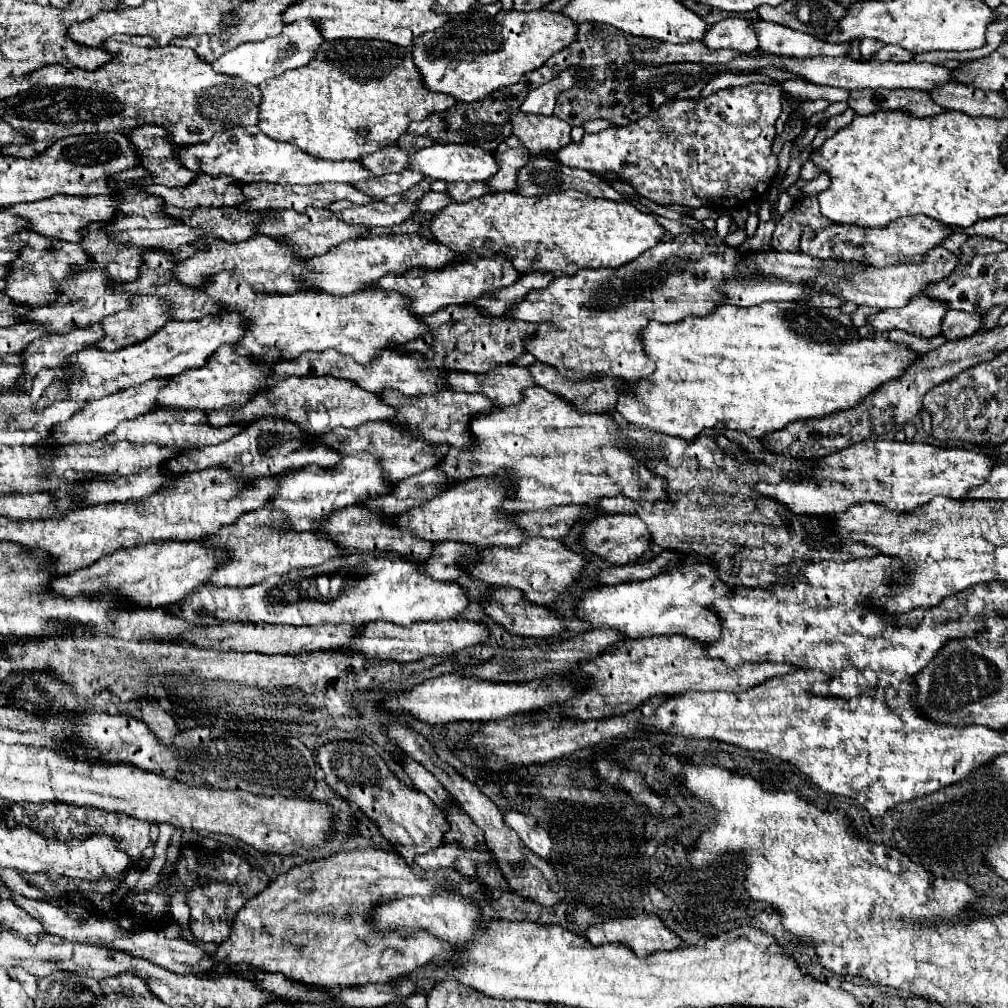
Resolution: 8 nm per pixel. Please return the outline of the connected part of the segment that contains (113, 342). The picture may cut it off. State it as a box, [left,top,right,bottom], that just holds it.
[94,296,170,352]

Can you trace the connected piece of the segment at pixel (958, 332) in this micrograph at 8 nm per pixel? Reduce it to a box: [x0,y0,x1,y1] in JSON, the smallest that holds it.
[942,310,982,340]

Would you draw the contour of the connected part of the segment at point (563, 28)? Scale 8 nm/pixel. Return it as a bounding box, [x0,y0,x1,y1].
[412,10,578,102]

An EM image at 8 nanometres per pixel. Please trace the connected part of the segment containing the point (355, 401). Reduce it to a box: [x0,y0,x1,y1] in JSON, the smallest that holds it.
[208,376,394,436]

